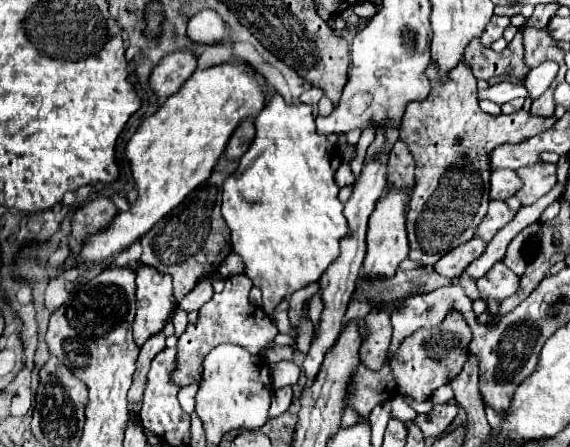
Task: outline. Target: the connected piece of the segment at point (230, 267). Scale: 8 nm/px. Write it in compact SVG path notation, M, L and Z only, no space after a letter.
M229 254L223 264L217 268L217 272L223 276L223 278L229 278L229 276L235 276L235 274L243 274L245 272L245 264L239 256L235 254Z

